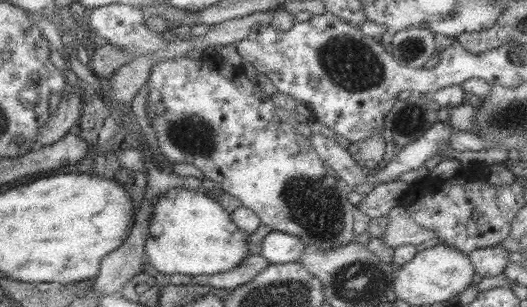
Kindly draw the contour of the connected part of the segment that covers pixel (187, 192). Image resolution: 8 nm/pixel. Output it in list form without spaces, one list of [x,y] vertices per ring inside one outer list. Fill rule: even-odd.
[[[174,188],[158,195],[152,204],[144,255],[150,267],[164,275],[213,275],[234,270],[248,258],[248,237],[230,220],[228,211],[200,189]]]

